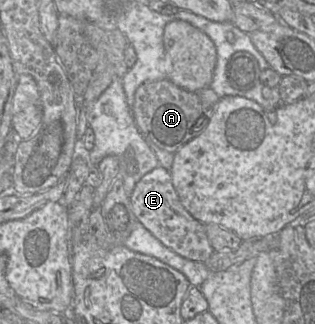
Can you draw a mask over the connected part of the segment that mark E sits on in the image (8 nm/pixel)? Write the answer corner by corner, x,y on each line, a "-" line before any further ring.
162,166
145,174
137,182
130,195
130,203
137,220
163,245
178,255
205,263
214,253
205,233
205,225
184,208
173,186
170,172

